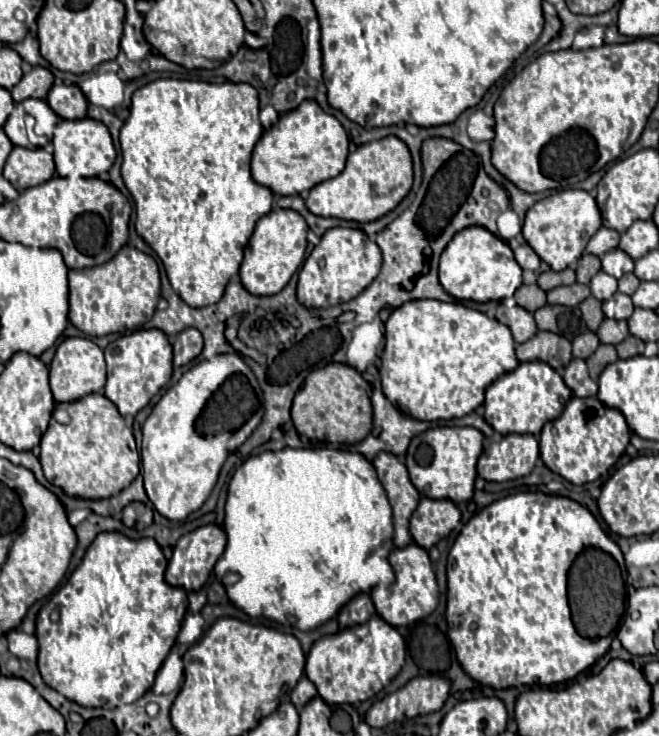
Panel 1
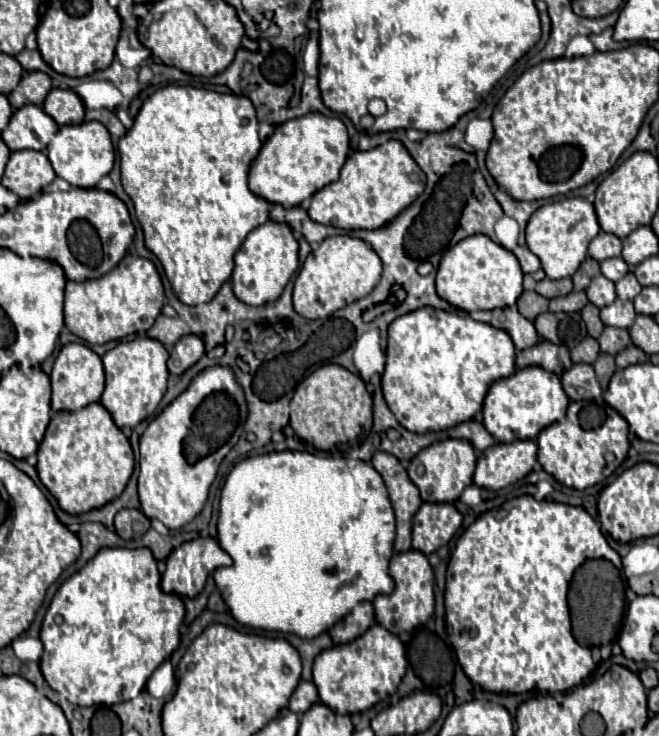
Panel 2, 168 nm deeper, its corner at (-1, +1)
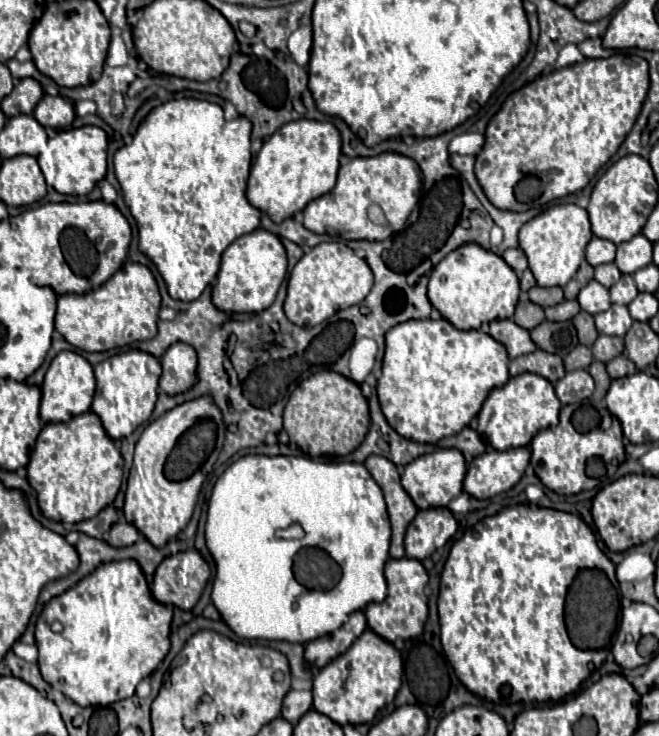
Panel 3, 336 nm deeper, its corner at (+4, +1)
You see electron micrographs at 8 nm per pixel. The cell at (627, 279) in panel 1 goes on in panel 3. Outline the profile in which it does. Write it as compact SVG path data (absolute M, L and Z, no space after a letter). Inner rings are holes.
M622 276L612 288L610 288L610 300L612 304L622 304L628 306L638 294L638 288L632 280L632 276Z

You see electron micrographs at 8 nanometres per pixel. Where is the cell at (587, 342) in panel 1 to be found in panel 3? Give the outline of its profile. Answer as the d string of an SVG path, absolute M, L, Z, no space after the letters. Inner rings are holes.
M578 344L578 346L564 358L566 370L578 370L578 368L586 370L586 368L590 366L590 362L592 362L592 352L590 352L588 346L582 346L582 344Z

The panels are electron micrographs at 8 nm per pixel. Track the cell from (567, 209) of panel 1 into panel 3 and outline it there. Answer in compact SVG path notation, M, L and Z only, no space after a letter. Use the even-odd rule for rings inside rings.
M558 204L530 220L530 224L522 226L520 232L520 248L524 250L530 270L538 282L538 286L552 288L552 286L566 286L576 270L580 268L580 262L584 260L586 244L592 238L588 212L574 204Z

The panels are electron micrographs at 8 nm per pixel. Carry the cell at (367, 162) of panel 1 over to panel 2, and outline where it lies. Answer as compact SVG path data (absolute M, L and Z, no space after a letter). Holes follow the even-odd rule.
M387 140L373 150L353 152L341 168L339 180L327 184L311 196L309 216L319 224L331 224L343 230L381 228L401 210L405 210L425 186L425 176L399 140Z

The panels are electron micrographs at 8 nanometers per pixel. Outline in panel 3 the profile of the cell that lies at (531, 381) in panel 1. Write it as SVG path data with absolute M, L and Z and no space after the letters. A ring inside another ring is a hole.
M520 374L510 378L502 388L494 388L482 410L478 414L478 434L494 450L510 450L520 446L530 446L530 440L536 432L544 428L554 428L558 424L560 404L554 396L552 384L538 374Z

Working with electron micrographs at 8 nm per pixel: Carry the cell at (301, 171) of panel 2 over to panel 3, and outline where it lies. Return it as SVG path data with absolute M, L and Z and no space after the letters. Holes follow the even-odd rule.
M306 118L284 124L264 140L262 150L254 160L248 178L248 202L266 212L272 222L280 224L304 210L310 200L320 198L334 188L340 156L340 132L334 124Z

